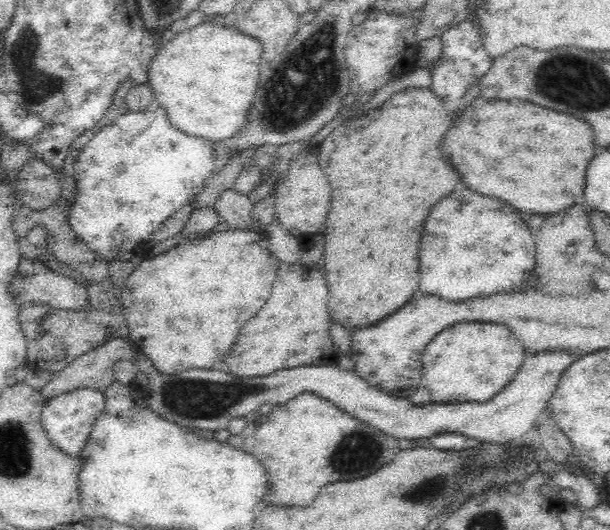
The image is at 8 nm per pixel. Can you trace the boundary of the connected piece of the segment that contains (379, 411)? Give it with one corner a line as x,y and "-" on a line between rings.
546,350
546,352
528,353
525,361
514,375
514,378
496,396
486,402
462,402
462,403
426,403
423,405
414,404
409,397
397,397
391,393
385,393
372,386
354,373
354,371
342,369
337,364
322,364
322,366
297,366
289,369
277,370
275,373
266,376
252,376
240,378
232,376
222,370
186,370
182,374
168,375
160,373
154,368
152,361
146,355
140,354
137,363
134,364
138,372
143,372
149,378
147,387
147,404
160,416
179,424
188,430
200,428
200,430
220,430
225,428
230,419
245,417
249,412
258,411
262,404
270,402
279,405
302,393
314,393
320,398
330,401
332,404
346,411
350,416
357,418
360,422
366,423
376,430
394,438
407,439
428,439
440,432
459,432
460,434
475,438
479,441
496,442
505,444
513,442
526,434
546,413
545,406
552,398
553,392
557,389
560,377
576,359
577,354
568,350

